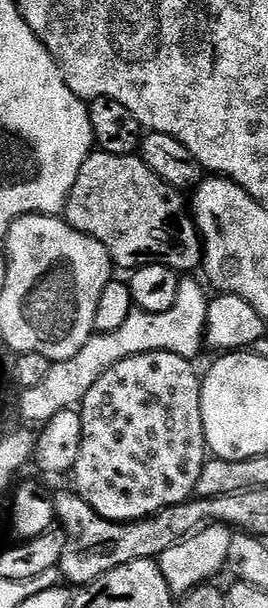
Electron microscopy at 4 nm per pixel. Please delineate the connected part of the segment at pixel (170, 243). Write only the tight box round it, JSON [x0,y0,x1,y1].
[65,150,203,274]

